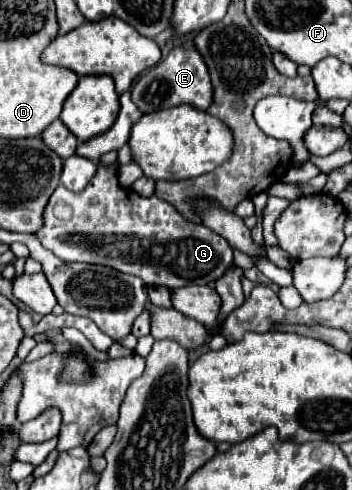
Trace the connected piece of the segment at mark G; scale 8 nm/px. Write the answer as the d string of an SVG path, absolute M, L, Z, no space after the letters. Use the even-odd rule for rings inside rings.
M98 164L98 172L92 182L78 194L64 190L60 184L44 208L44 226L36 232L36 236L44 248L54 252L64 262L110 266L124 274L142 278L144 284L166 286L172 290L188 284L210 284L226 274L232 266L232 246L220 234L204 224L192 224L184 220L172 204L160 198L142 198L134 190L122 188L118 184L118 164L114 168Z

